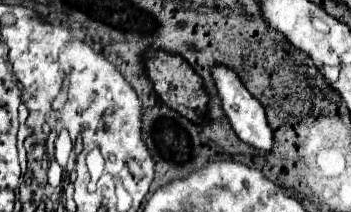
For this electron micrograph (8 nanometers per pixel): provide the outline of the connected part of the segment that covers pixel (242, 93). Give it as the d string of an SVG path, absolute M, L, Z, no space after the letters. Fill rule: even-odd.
M214 66L212 68L212 76L216 80L216 88L218 88L224 112L226 112L234 132L238 134L238 138L242 142L262 150L262 152L270 152L272 144L274 144L274 134L272 134L272 130L270 130L268 122L266 122L266 114L264 114L264 108L260 106L260 102L256 98L252 98L252 94L244 88L240 78L232 70L228 70L226 66Z

